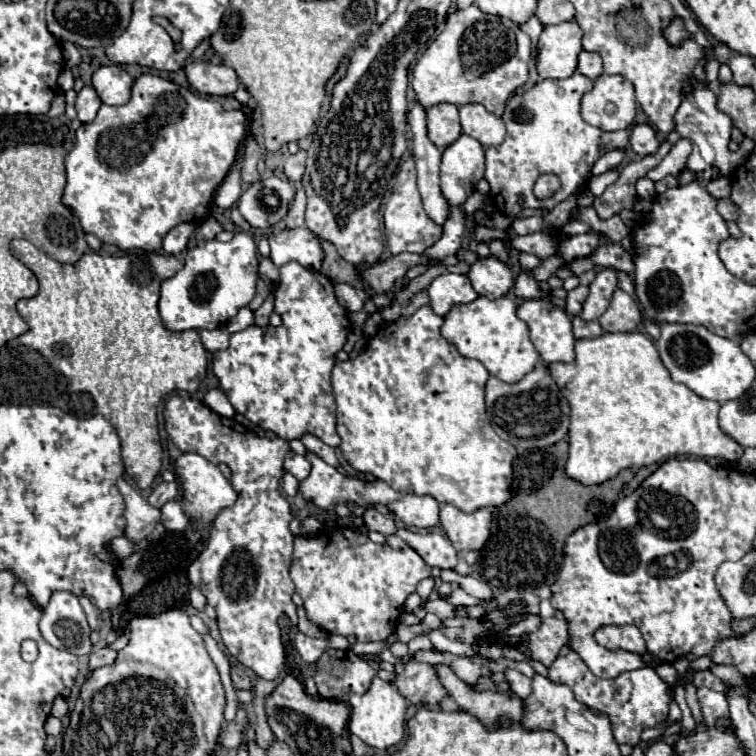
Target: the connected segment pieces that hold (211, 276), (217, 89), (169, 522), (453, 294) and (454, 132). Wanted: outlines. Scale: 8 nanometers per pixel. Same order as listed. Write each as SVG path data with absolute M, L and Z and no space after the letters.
M243 231L235 233L229 243L213 239L189 249L183 269L161 283L159 315L163 325L175 333L187 329L217 329L227 325L227 321L255 297L257 265L257 245L253 237Z
M191 61L185 65L191 87L203 95L233 95L239 87L237 73L225 65Z
M169 501L161 507L161 523L169 531L183 531L187 527L187 517L179 507L179 501Z
M439 275L427 289L429 305L437 315L445 315L457 303L471 303L477 299L467 275Z
M439 103L427 109L427 129L429 139L439 147L445 149L461 135L459 123L459 107L451 103Z

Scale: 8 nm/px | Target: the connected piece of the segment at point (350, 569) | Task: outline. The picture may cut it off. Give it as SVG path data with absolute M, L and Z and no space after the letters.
M333 527L313 537L297 535L293 543L293 561L291 561L291 579L295 583L297 593L303 599L303 607L307 611L307 619L325 629L331 635L351 637L355 635L357 641L383 641L397 629L397 619L403 611L403 603L409 593L415 591L421 579L431 575L431 567L413 551L405 547L401 551L391 549L389 545L377 545L367 535L351 529L351 527Z

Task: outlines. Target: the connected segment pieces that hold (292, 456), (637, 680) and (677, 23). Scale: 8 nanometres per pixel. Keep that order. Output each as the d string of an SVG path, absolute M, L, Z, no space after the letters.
M289 451L285 455L285 471L289 471L297 481L303 481L309 475L309 461L303 455Z
M577 655L555 659L549 667L549 679L553 679L555 683L569 685L579 703L587 705L593 711L605 713L611 721L615 741L629 743L633 747L639 743L643 729L655 727L667 719L669 703L673 699L673 689L651 667L623 671L615 679L599 679L581 659L577 659Z
M673 17L667 27L663 27L663 37L669 41L669 45L679 47L683 41L691 37L691 33L685 29L685 23L681 17Z

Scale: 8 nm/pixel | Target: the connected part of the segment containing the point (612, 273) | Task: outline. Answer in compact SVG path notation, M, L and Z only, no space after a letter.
M603 269L601 273L597 273L595 281L589 285L589 297L583 303L581 319L585 321L599 319L609 307L615 289L617 289L617 269Z

